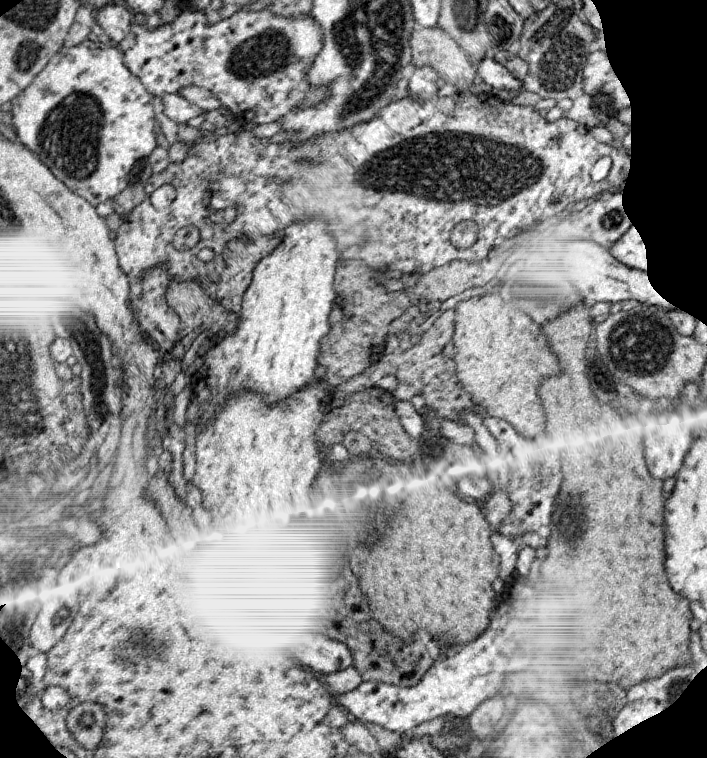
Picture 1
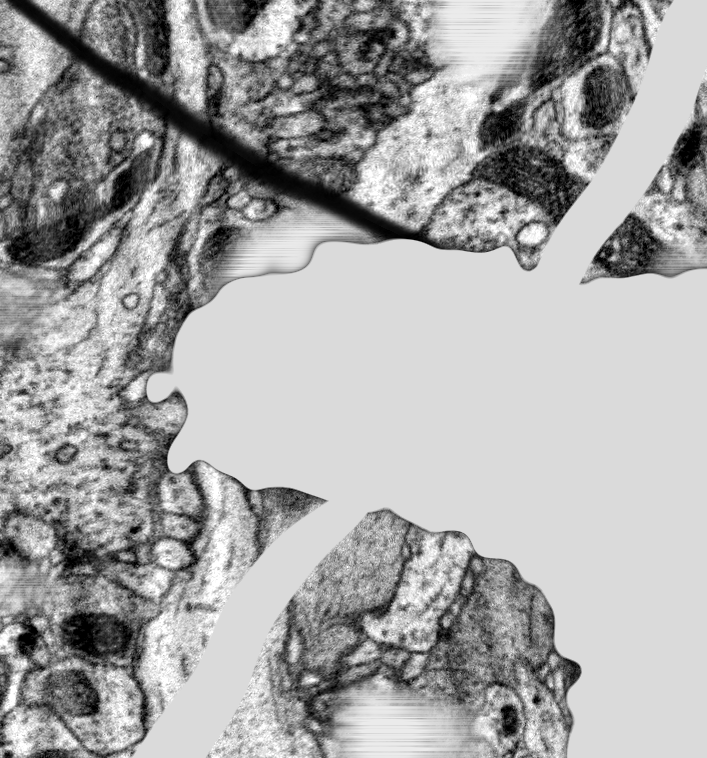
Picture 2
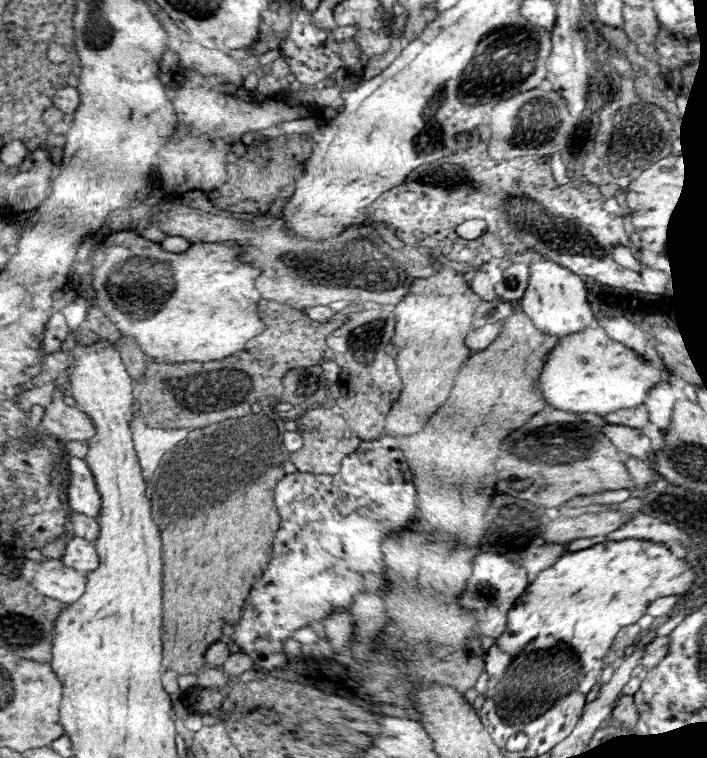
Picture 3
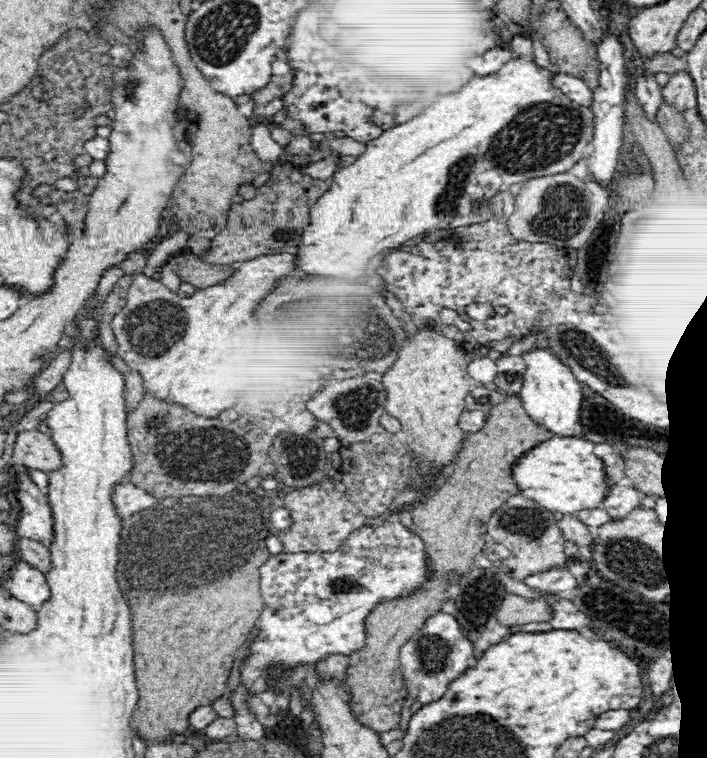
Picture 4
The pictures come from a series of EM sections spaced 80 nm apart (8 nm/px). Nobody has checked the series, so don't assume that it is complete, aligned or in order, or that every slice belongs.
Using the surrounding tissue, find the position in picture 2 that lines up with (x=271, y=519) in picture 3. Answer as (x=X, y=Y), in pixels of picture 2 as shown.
(x=400, y=527)

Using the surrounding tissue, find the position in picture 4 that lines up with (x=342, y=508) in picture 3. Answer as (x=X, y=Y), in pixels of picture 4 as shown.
(x=339, y=580)

